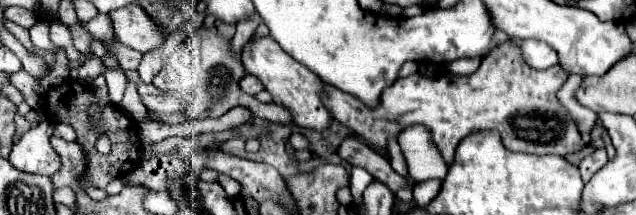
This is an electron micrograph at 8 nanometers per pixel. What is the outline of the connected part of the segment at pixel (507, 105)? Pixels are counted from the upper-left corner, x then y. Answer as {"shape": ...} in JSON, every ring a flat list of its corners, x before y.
{"shape":[[512,43,512,45,500,45,500,49,496,49,496,53,488,53,488,57,482,59,480,67,472,75,454,75,454,73,446,71,446,73,432,77,432,79,426,75,420,75,420,73,412,73,404,79,396,79,390,87,386,87,382,91,380,101,374,107,368,107,358,97,348,95,328,83,324,83,324,91,322,91,320,99,322,99,324,107,330,111,334,121,346,125,358,137,364,137,368,147,372,147,374,151,378,151,378,149,386,151,390,137,398,137,404,129,408,129,412,125,424,125,432,135,432,143,438,147,446,165,450,167,454,161,454,151,462,139,466,139,472,133,492,131,492,129,500,133,504,147,510,151,530,153,530,155,562,155,562,157,568,153,574,153,574,151,580,151,584,147,580,133,578,133,574,121,572,119,568,121,566,109,556,101,556,91,560,89,560,85,566,79,568,79,568,75,564,73,564,69,560,69,560,65,548,67,544,71,524,65,518,45]]}

